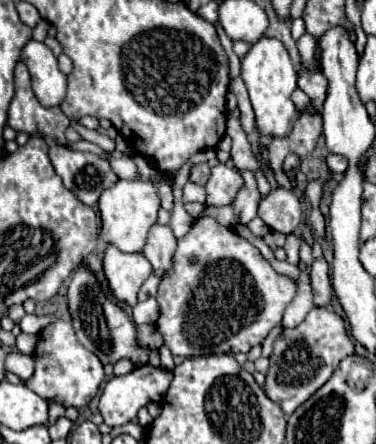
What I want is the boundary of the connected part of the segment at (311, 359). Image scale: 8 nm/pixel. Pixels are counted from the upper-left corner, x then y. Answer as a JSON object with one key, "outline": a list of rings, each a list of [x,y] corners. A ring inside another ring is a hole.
{"outline":[[[313,307],[303,323],[299,323],[295,329],[283,331],[277,337],[273,353],[269,357],[271,367],[267,373],[265,391],[269,399],[283,409],[285,415],[291,415],[323,383],[327,383],[339,361],[347,355],[353,355],[353,341],[345,331],[345,321],[325,307]]]}

